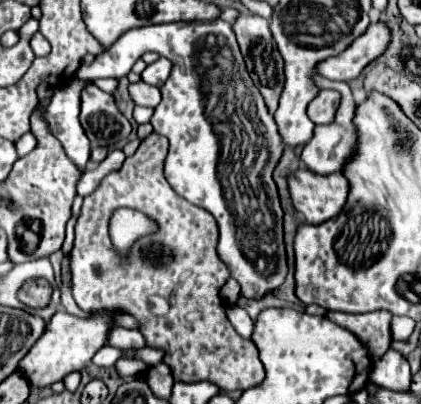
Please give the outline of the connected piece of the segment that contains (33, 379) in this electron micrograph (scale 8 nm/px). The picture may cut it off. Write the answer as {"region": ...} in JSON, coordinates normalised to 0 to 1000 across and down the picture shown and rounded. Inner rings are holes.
{"region":[[[133,772],[119,787],[100,837],[48,891],[43,921],[67,941],[67,950],[76,960],[109,960],[124,946],[147,941],[166,921],[195,916],[219,891],[228,866],[252,851],[257,817],[266,812],[261,777],[266,772],[247,772],[247,777],[228,777],[228,782],[209,787],[209,792],[200,792],[200,787],[181,787],[181,782],[162,777],[162,772]]]}

